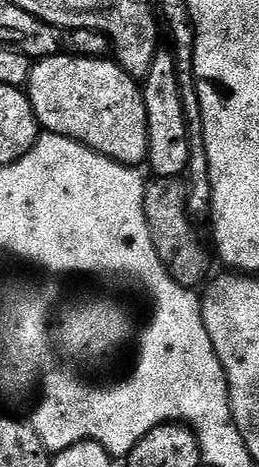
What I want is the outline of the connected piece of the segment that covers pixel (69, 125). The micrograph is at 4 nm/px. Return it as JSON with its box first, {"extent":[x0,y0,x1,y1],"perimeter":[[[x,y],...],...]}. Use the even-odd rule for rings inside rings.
{"extent":[25,54,149,166],"perimeter":[[[75,54],[38,59],[32,65],[25,93],[46,133],[72,138],[124,166],[146,163],[149,124],[143,91],[140,83],[128,76],[118,62],[106,57],[78,58]]]}

